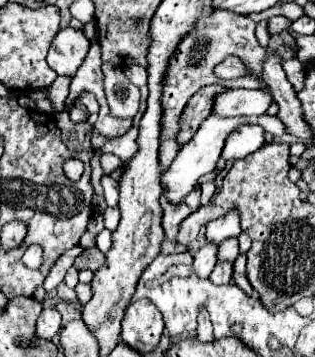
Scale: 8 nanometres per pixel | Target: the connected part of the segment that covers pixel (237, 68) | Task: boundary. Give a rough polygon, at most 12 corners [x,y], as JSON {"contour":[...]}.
{"contour":[[229,57],[215,69],[221,79],[235,79],[247,74],[247,69],[235,57]]}

